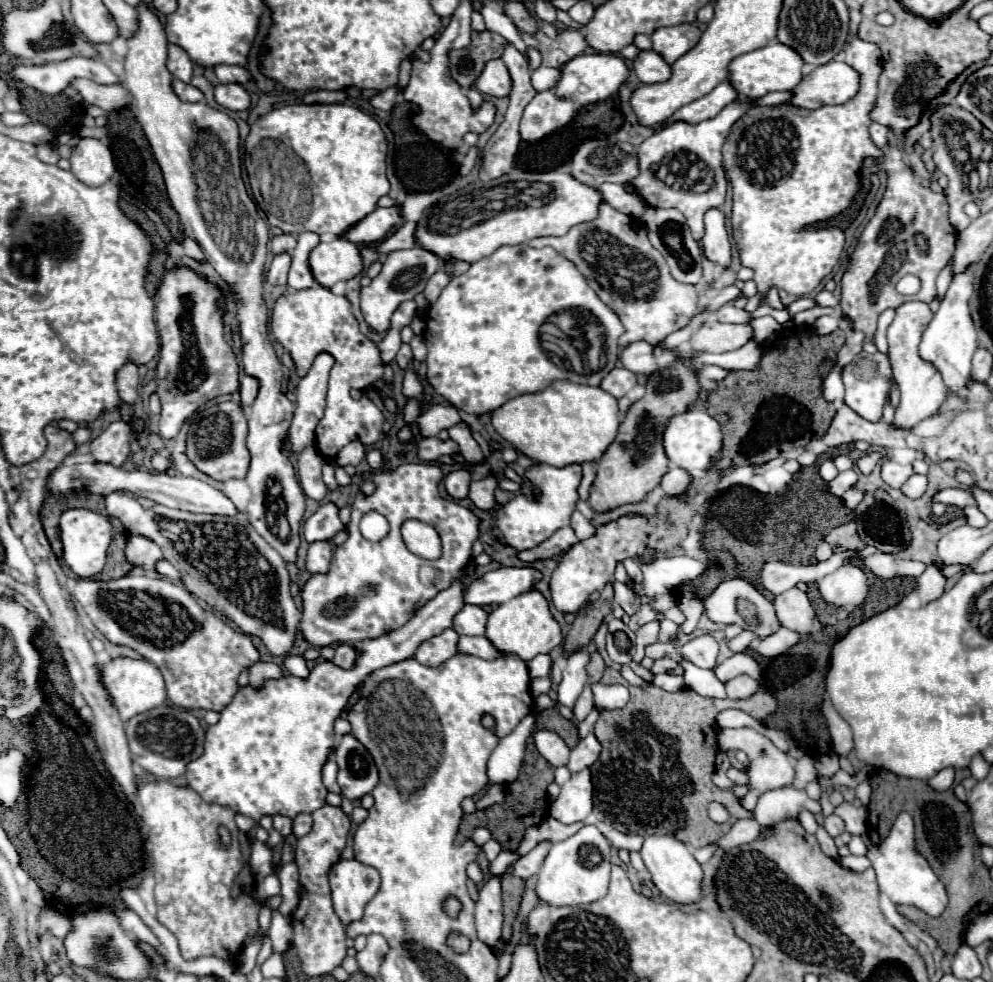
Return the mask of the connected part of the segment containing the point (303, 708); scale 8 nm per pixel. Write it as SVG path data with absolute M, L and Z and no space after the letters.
M481 541L473 543L473 553L461 577L423 605L413 619L403 627L385 633L377 639L359 641L363 657L355 669L339 669L331 661L321 661L311 669L307 681L285 675L267 681L261 691L241 687L233 701L221 711L217 725L207 727L205 753L199 761L187 767L187 783L207 803L219 803L235 813L259 819L261 815L287 815L313 813L325 805L327 789L321 781L321 769L335 745L333 721L345 709L355 687L375 669L413 657L415 649L453 625L453 617L465 605L465 579L475 575L475 557L485 551Z

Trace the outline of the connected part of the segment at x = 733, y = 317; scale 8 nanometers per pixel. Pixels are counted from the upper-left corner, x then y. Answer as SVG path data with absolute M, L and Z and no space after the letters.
M727 303L721 309L717 309L717 319L723 323L751 323L751 313L735 307L733 303Z

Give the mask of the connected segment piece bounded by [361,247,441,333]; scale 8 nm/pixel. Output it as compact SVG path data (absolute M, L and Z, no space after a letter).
M411 247L411 249L401 249L395 253L389 253L383 271L371 281L369 287L361 289L361 311L367 321L367 325L379 333L389 329L389 319L393 311L399 307L399 303L413 299L417 293L421 293L427 285L427 279L439 269L441 261L433 251L427 251L423 247Z

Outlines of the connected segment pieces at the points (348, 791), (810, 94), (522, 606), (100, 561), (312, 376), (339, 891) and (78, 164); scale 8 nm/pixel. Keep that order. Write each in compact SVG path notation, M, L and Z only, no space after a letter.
M351 733L339 739L335 749L335 761L339 765L337 783L343 797L357 801L363 795L371 793L379 783L379 773L371 753Z
M847 63L819 65L805 73L803 81L793 89L793 99L789 103L801 109L847 103L857 95L859 81L861 75Z
M541 591L521 593L519 597L513 597L511 601L505 601L497 609L493 609L487 621L487 637L499 651L517 655L523 661L529 661L539 653L549 653L563 641L561 625L553 617L549 601Z
M69 509L67 513L63 513L59 527L61 527L61 541L63 541L63 559L71 567L71 571L79 577L97 575L105 567L108 545L112 539L110 521L87 509Z
M319 353L307 375L297 383L295 415L289 427L289 445L295 453L315 439L315 427L325 411L325 395L333 363L335 359L331 353Z
M339 859L329 869L333 905L339 919L347 925L363 917L363 907L379 889L379 873L355 859Z
M83 137L73 147L69 161L71 161L71 173L75 173L79 181L91 187L103 185L115 173L115 159L109 145L93 137Z

